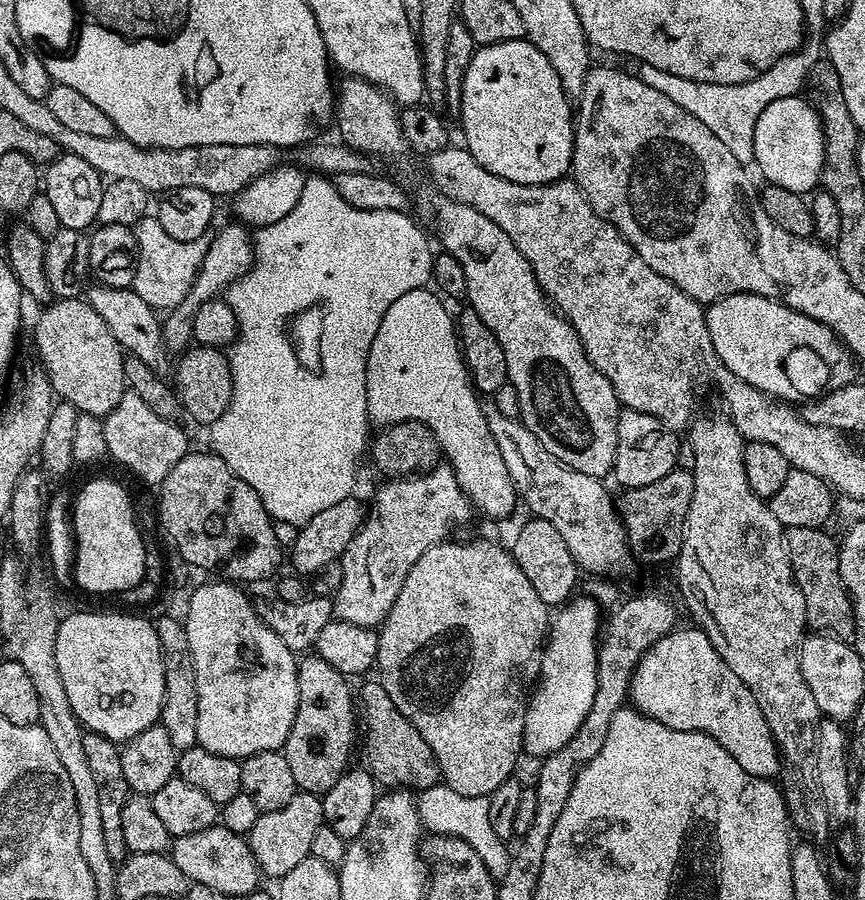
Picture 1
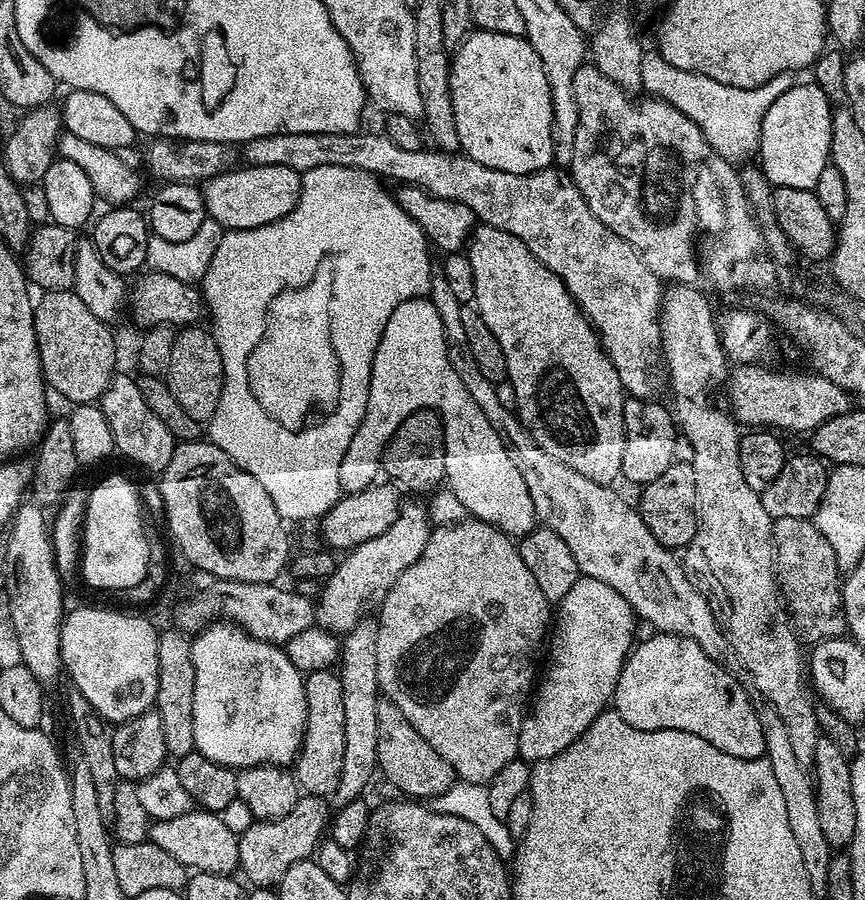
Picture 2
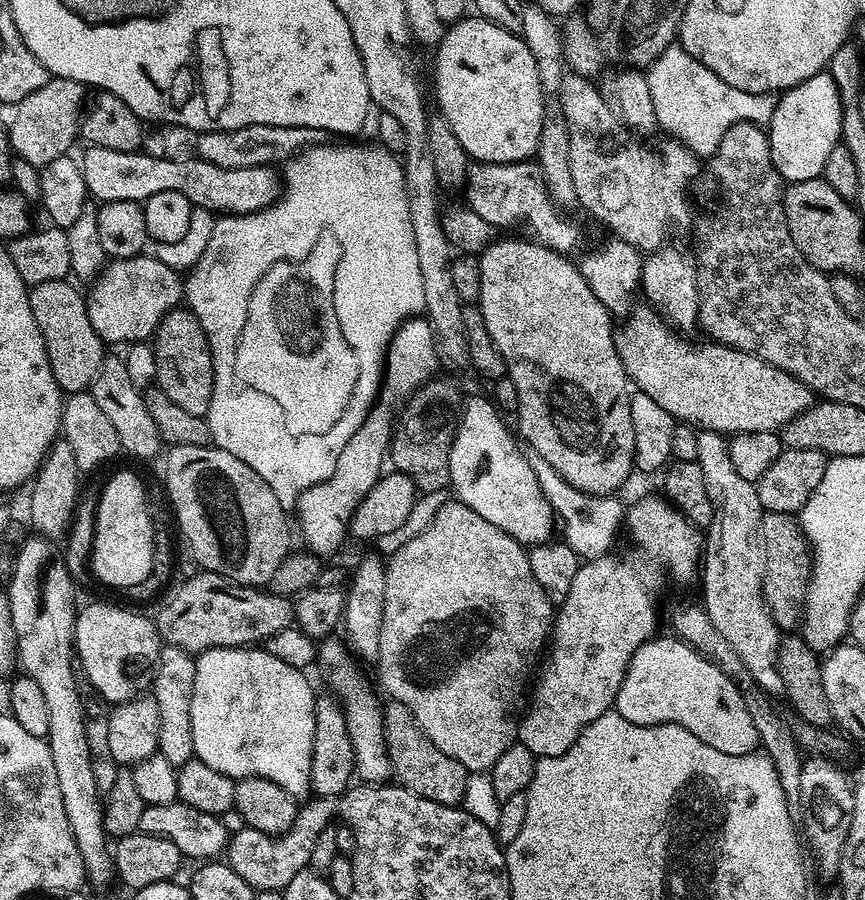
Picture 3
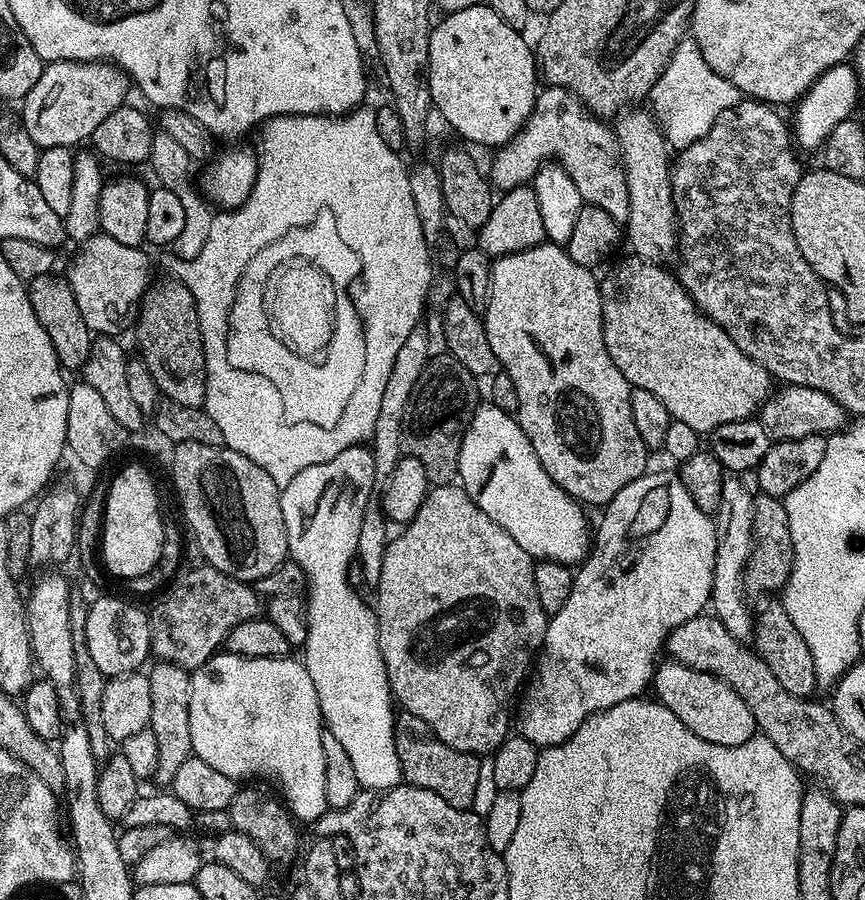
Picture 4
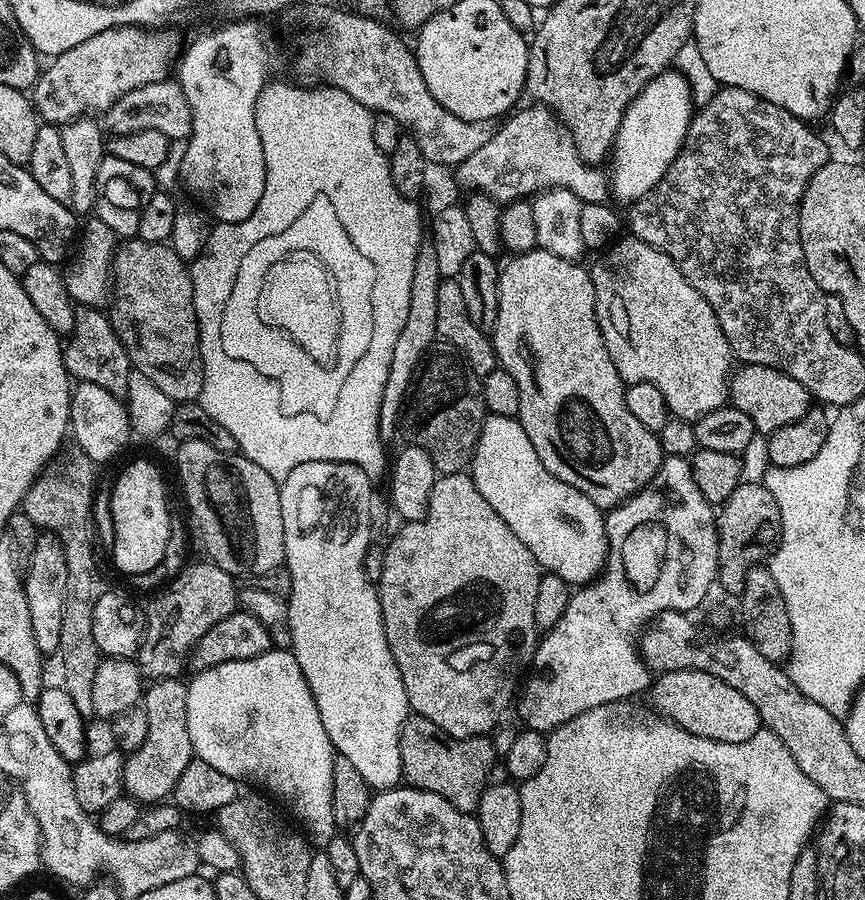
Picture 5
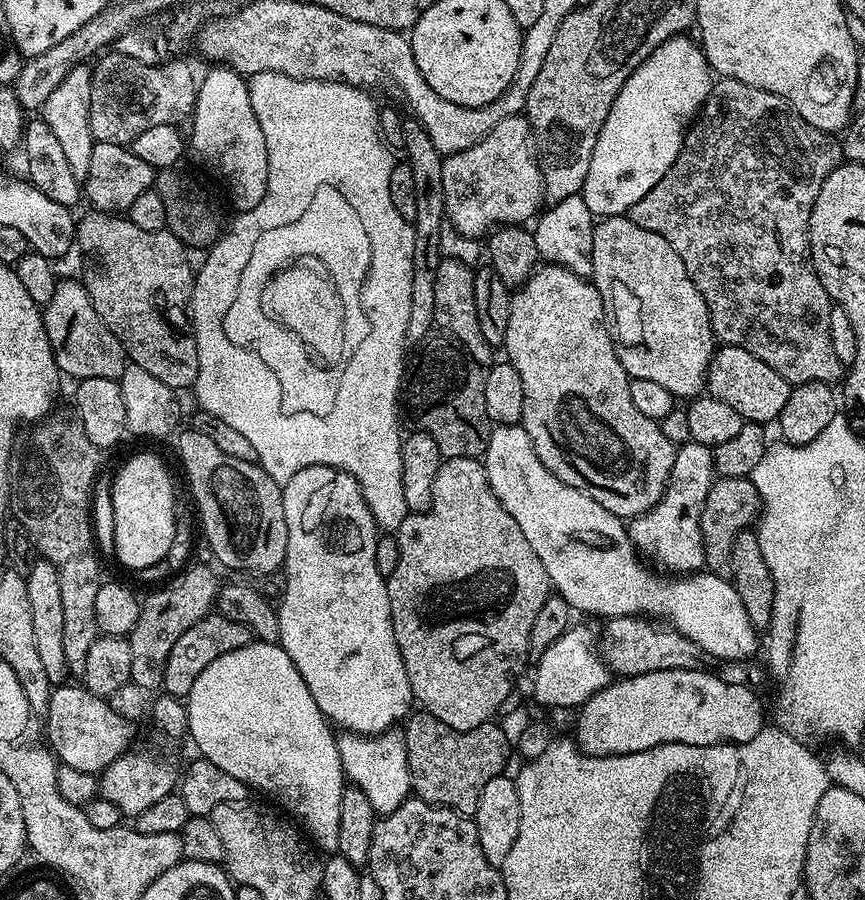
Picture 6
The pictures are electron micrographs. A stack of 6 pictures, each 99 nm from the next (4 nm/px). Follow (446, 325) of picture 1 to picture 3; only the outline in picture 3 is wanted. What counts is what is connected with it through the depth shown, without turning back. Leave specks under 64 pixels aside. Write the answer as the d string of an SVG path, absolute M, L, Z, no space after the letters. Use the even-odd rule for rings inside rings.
M424 318L405 320L404 325L396 331L388 347L380 394L377 396L375 404L372 405L372 409L369 410L368 416L362 422L362 426L358 426L358 430L354 430L354 438L350 438L350 442L346 442L346 446L342 446L342 454L338 454L336 472L330 474L330 478L326 478L318 486L302 493L300 501L295 506L295 515L298 514L302 519L308 520L307 547L315 552L317 556L327 558L327 556L334 555L339 550L344 536L346 540L349 535L348 523L352 521L352 515L358 506L358 502L362 502L362 498L379 482L382 473L385 471L386 457L390 452L392 433L398 420L398 413L420 388L423 388L429 380L437 375L436 367L439 364L442 364L442 353L436 342L436 331L432 329L431 324ZM472 396L463 405L450 450L451 487L456 487L455 495L461 504L470 506L474 514L482 514L486 522L494 522L498 530L506 530L519 544L546 544L554 536L550 502L546 502L546 494L542 494L542 486L534 478L528 456L520 453L521 445L514 432L512 437L511 430L500 421L499 407L488 400Z

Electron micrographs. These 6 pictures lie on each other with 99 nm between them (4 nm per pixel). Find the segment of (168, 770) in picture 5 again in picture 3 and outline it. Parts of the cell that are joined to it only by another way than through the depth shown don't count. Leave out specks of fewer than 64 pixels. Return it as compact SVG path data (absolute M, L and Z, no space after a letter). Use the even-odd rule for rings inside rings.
M171 646L161 647L160 656L156 659L156 674L152 677L150 685L150 695L158 702L158 755L174 766L184 764L194 756L194 726L190 726L190 698L194 690L195 673L196 662L193 653Z

